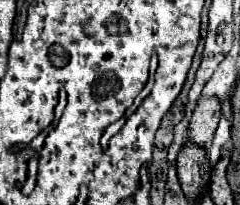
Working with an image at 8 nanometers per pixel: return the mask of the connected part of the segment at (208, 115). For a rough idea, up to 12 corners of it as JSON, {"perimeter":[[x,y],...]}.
{"perimeter":[[199,98],[189,124],[189,140],[213,140],[219,100]]}

